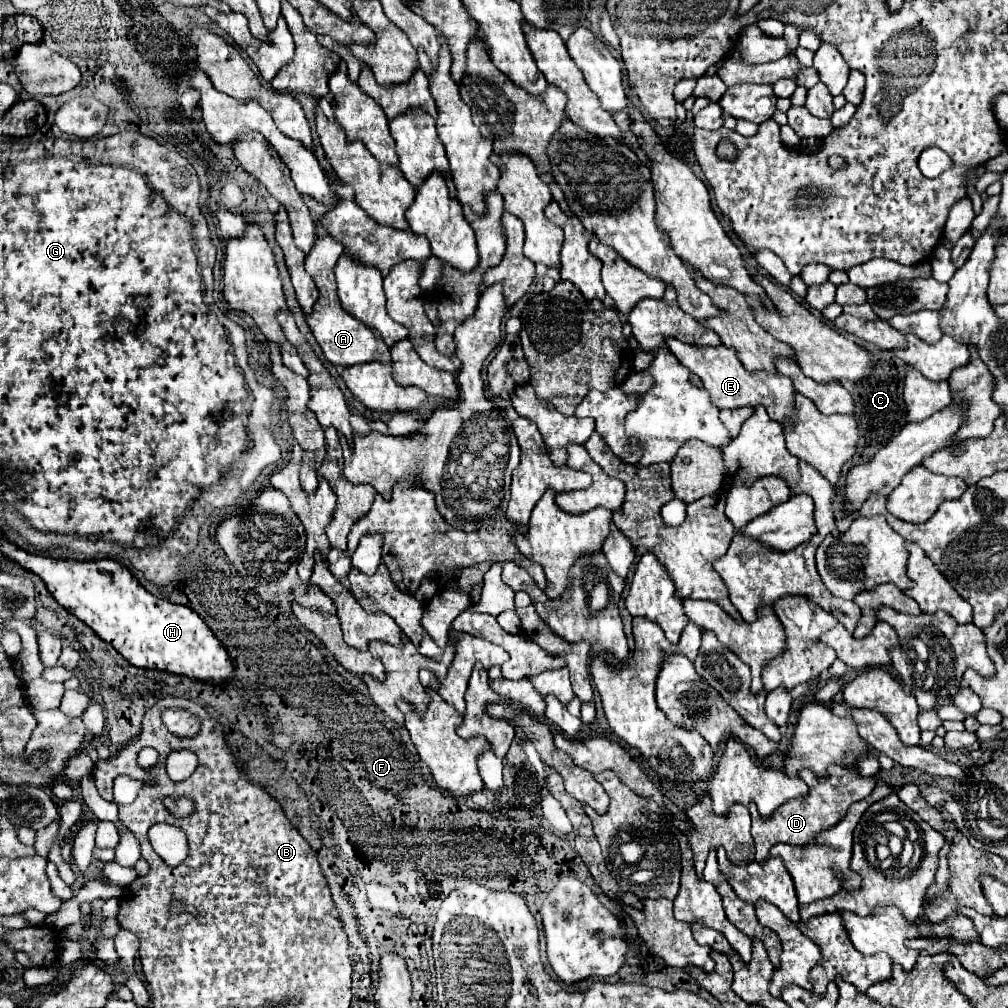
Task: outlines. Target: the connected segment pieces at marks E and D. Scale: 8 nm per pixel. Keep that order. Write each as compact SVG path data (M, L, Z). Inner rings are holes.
M668 340L668 350L678 358L678 362L682 366L686 366L692 374L700 376L702 386L708 390L710 400L716 408L728 408L728 410L736 410L742 406L764 406L768 416L788 428L794 426L796 422L796 390L792 386L792 382L778 374L778 376L750 376L750 372L746 372L742 368L742 362L736 358L736 352L732 348L726 346L718 346L718 348L694 348L688 346L680 340Z
M830 768L830 776L826 782L820 782L812 772L800 772L800 778L808 784L808 796L802 800L790 800L786 802L778 812L774 812L774 818L762 820L754 804L750 804L750 814L752 814L752 838L756 844L756 862L764 864L770 856L770 848L776 846L778 842L792 844L792 846L808 846L814 844L814 836L822 830L828 830L836 826L848 812L848 808L866 798L872 788L874 788L874 778L864 778L852 768Z

